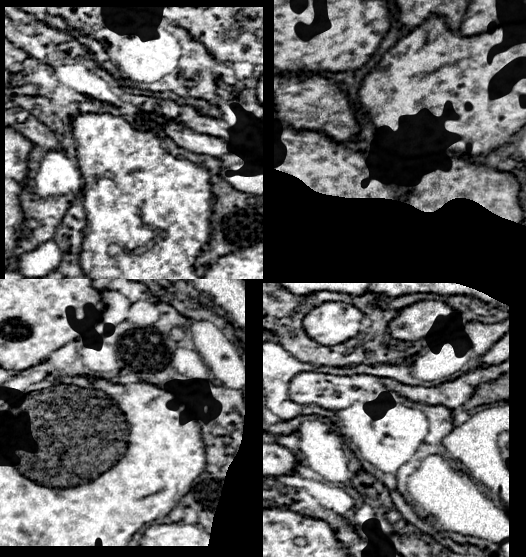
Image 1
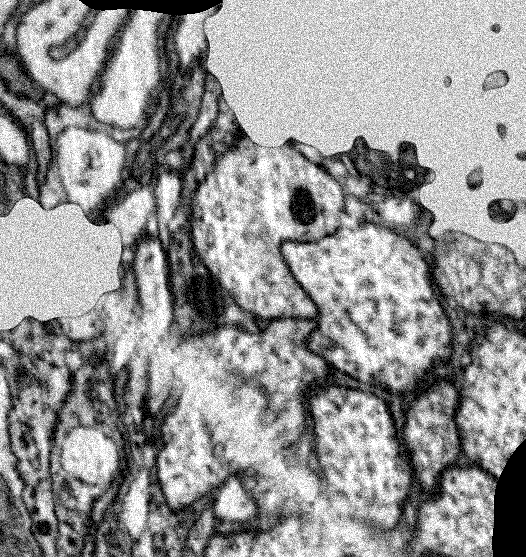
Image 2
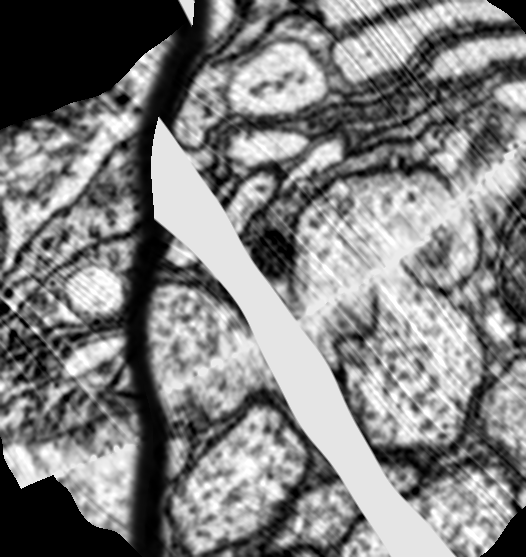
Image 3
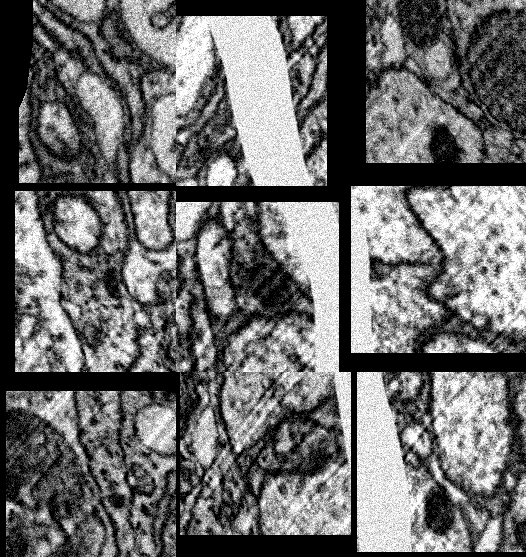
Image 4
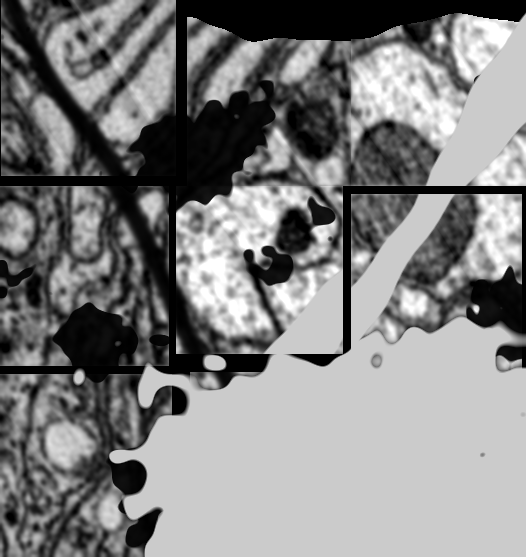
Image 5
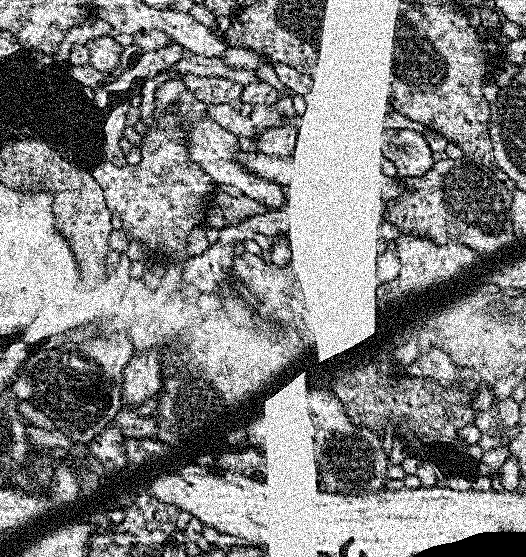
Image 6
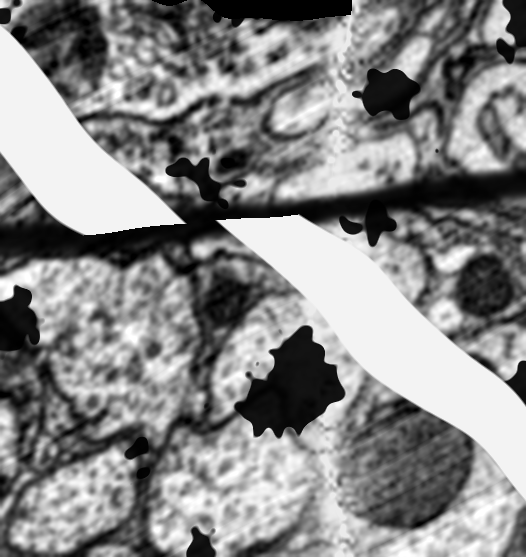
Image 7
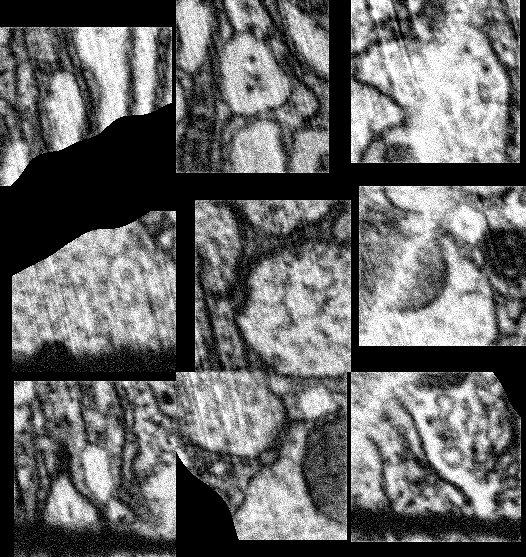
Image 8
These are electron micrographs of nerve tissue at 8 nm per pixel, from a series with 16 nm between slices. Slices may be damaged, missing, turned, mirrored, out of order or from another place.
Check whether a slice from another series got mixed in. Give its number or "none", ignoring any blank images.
6

